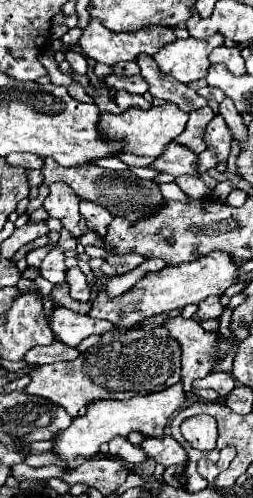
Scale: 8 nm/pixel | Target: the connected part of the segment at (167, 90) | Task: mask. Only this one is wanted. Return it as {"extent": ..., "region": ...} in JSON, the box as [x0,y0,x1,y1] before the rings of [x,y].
{"extent":[137,56,207,110],"region":[[[139,56],[137,60],[141,68],[141,76],[145,76],[149,84],[149,92],[153,98],[163,98],[173,104],[177,104],[181,110],[195,110],[201,106],[207,106],[207,100],[201,98],[195,90],[191,90],[187,84],[181,84],[177,80],[171,80],[167,74],[161,74],[155,60],[151,56]]]}

